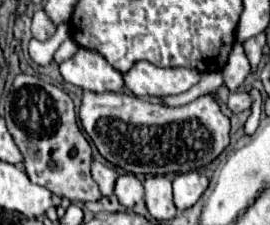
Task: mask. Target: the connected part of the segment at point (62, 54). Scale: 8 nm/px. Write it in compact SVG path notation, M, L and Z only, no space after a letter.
M71 38L64 41L55 52L54 61L57 64L71 58L79 49L79 46Z

